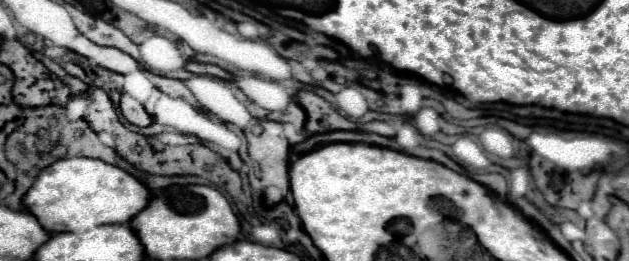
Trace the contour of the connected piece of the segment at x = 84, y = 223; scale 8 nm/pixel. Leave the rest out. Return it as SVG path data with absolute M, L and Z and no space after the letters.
M63 158L41 170L23 196L23 206L49 234L81 232L101 224L127 224L145 208L147 188L125 170L95 158Z

